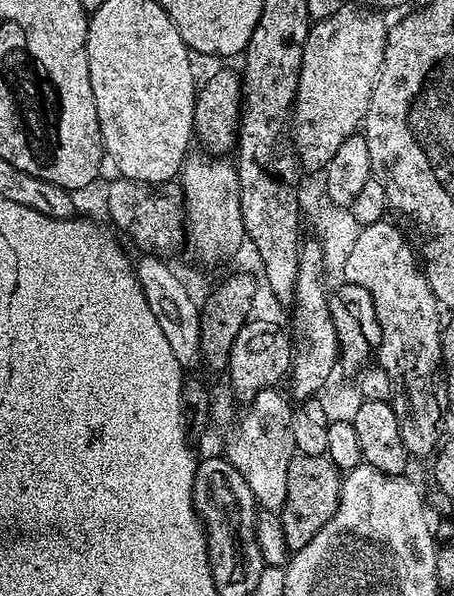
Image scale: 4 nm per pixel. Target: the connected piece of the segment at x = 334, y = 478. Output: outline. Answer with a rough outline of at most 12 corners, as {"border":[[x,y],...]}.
{"border":[[295,453],[280,511],[287,551],[332,520],[343,475]]}

